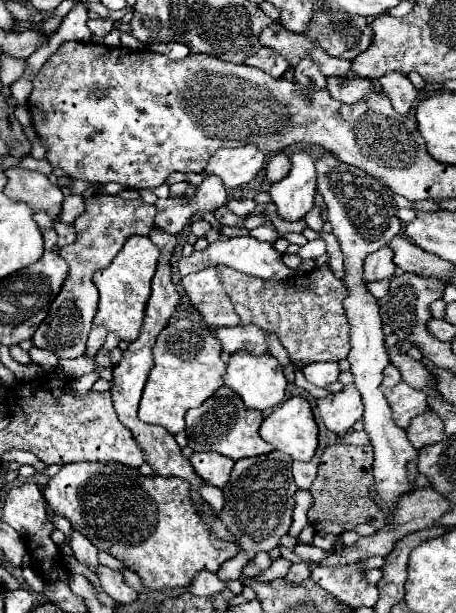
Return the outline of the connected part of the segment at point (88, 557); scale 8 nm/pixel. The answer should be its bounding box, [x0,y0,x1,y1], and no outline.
[71,530,99,572]

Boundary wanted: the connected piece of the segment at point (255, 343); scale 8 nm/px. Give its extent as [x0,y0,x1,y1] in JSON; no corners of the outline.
[215,324,269,356]

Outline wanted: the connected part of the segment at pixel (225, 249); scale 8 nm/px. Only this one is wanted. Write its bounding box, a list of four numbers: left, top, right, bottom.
[179,236,293,280]

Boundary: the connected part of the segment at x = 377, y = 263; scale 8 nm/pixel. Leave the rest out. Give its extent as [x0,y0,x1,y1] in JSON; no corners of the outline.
[363,246,395,282]

